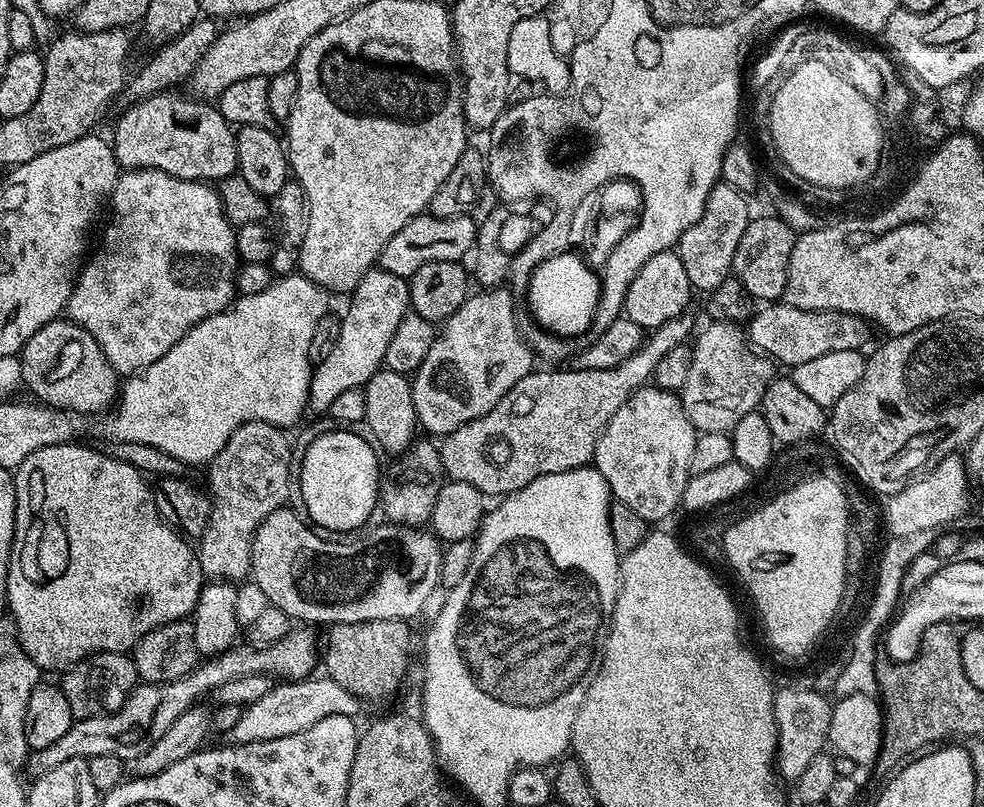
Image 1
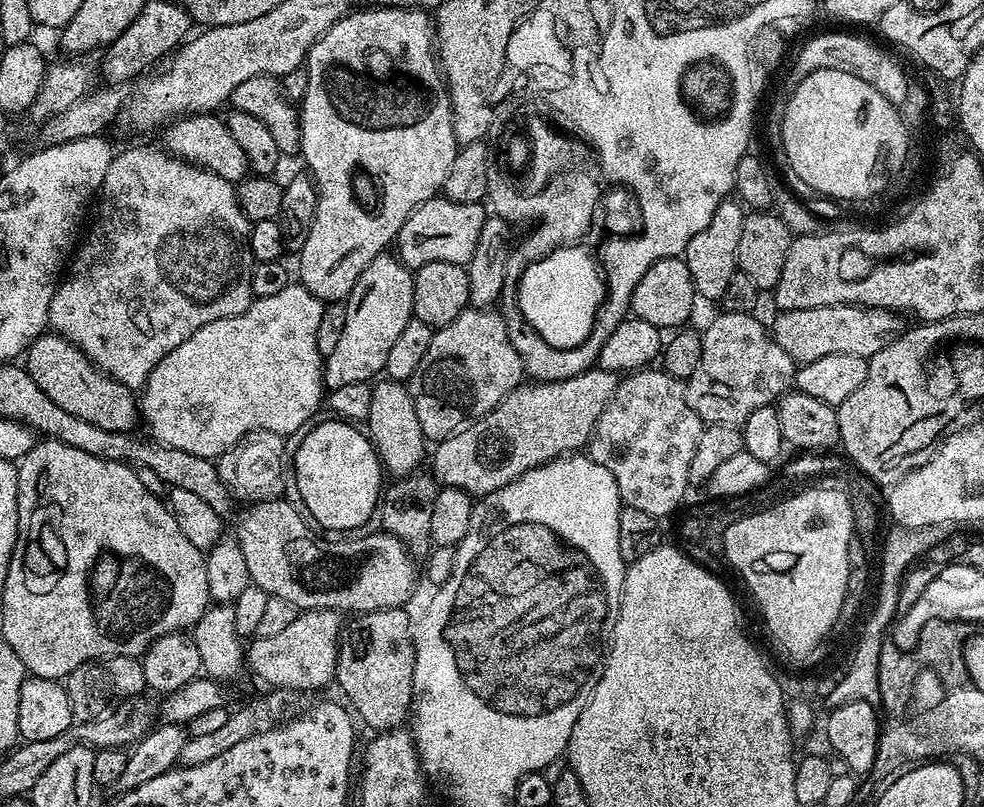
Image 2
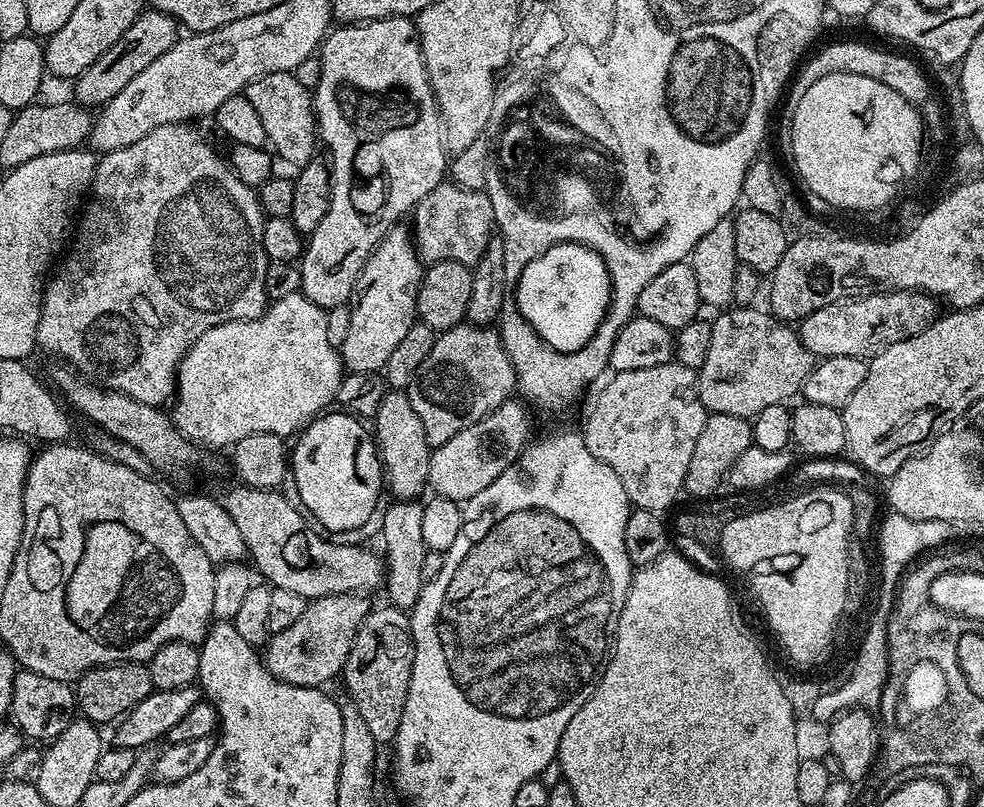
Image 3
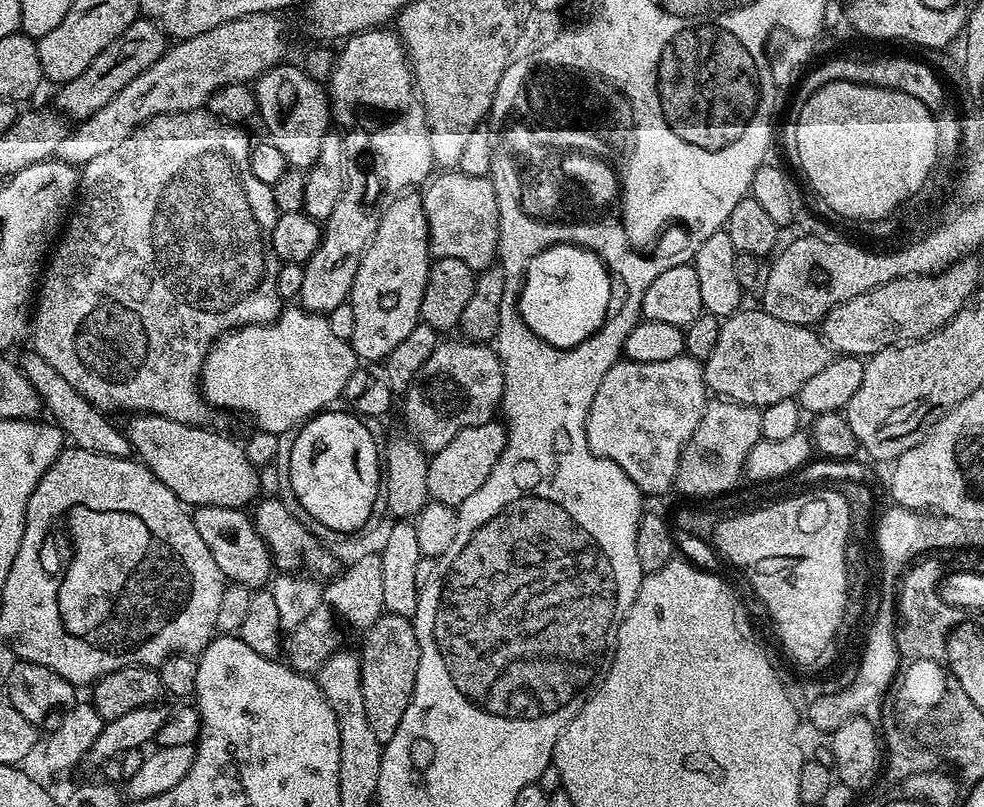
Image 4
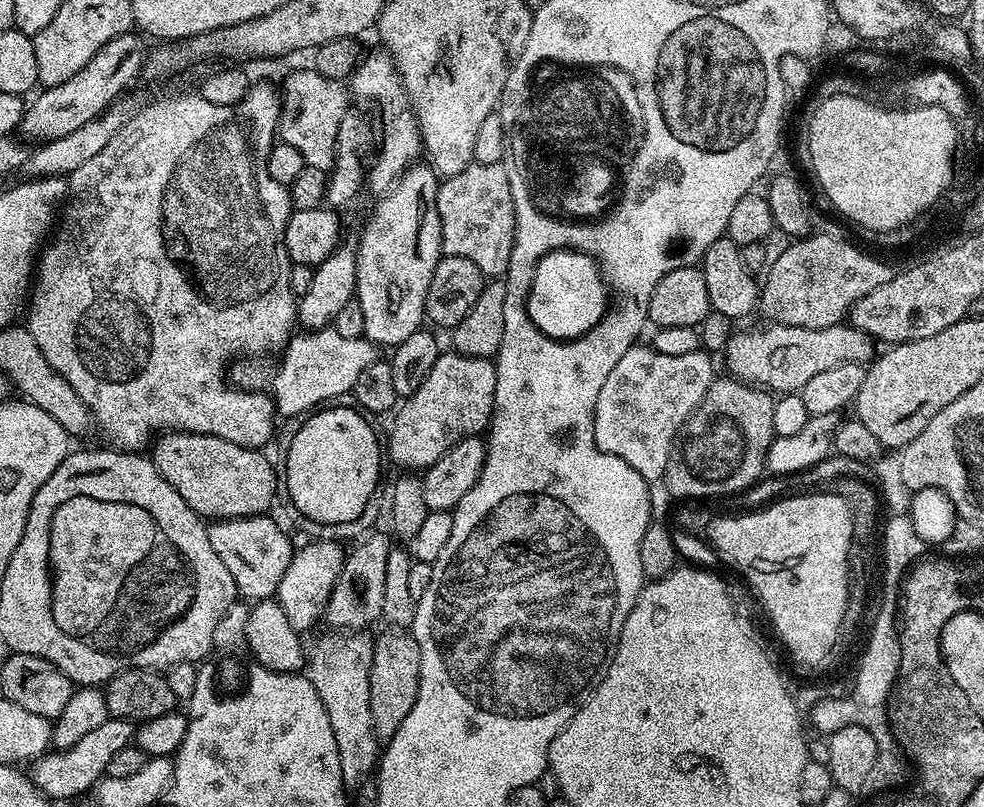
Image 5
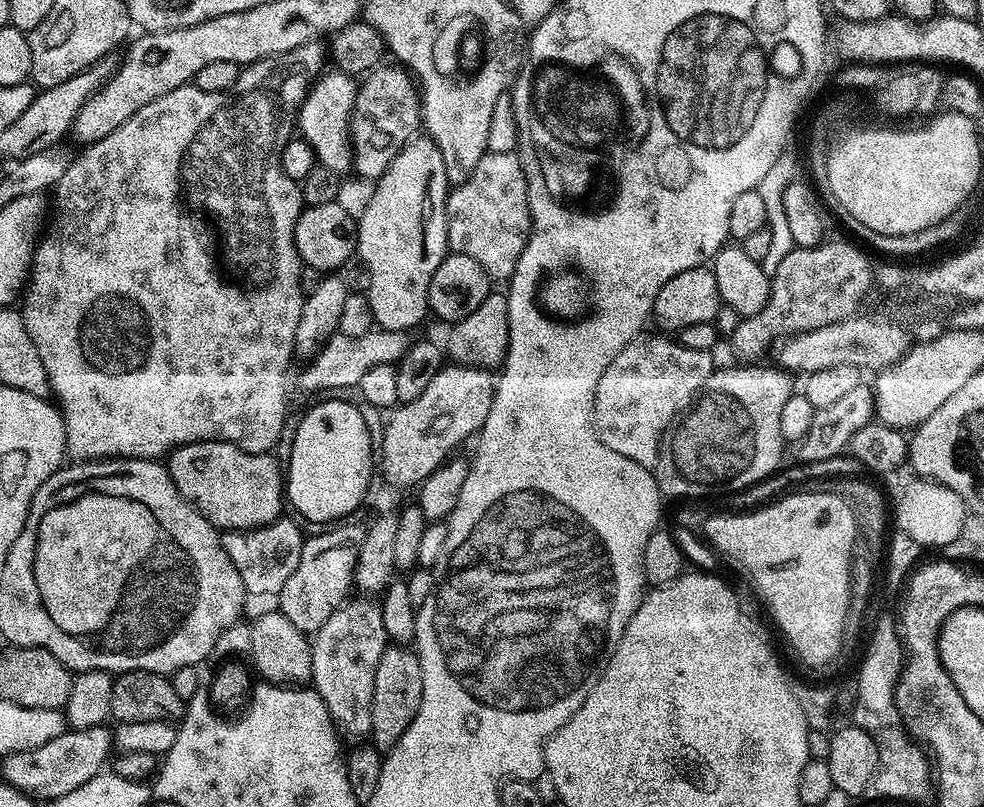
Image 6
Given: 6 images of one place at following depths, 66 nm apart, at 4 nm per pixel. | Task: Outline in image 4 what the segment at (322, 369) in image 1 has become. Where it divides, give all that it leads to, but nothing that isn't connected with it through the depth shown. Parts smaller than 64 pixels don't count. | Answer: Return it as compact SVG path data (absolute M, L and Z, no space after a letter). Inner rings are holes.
M401 194L385 207L372 243L364 251L358 274L354 274L354 286L350 297L354 310L354 334L350 343L357 357L364 362L384 361L390 350L394 350L394 346L398 346L398 342L407 338L410 330L414 330L414 326L421 323L422 294L426 290L426 278L430 267L428 223L423 199L419 195L412 195Z

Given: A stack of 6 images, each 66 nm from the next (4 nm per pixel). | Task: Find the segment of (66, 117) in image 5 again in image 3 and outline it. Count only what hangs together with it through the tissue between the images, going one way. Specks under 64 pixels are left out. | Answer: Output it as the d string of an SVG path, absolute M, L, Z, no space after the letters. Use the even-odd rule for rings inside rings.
M155 10L141 12L130 30L126 30L126 34L122 34L122 38L118 38L118 42L114 42L114 46L110 46L110 50L106 50L106 54L98 58L98 62L94 62L81 76L75 77L75 103L89 110L107 104L110 98L114 98L114 94L118 94L118 90L122 90L122 86L142 74L142 70L146 70L146 66L150 66L154 58L162 58L162 54L166 54L166 50L170 50L170 46L174 46L177 39L178 25L174 17Z

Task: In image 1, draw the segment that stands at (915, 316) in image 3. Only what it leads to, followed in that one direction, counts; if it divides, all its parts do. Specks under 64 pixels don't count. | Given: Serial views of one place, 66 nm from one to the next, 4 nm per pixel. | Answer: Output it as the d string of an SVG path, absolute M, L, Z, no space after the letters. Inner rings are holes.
M772 302L755 313L746 324L746 339L757 352L777 365L788 364L789 369L811 362L821 354L834 350L861 351L868 340L869 325L859 316L845 312L807 312L783 302Z

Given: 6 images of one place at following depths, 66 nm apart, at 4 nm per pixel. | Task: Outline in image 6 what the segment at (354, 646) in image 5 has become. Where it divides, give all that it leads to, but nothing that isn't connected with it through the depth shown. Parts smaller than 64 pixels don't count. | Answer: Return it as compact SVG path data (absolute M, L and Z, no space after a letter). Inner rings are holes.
M372 598L349 599L341 604L330 618L311 637L312 678L311 687L326 702L330 718L336 723L341 737L363 741L372 735L372 699L374 674L378 658L382 658L390 641L383 628L382 610Z

